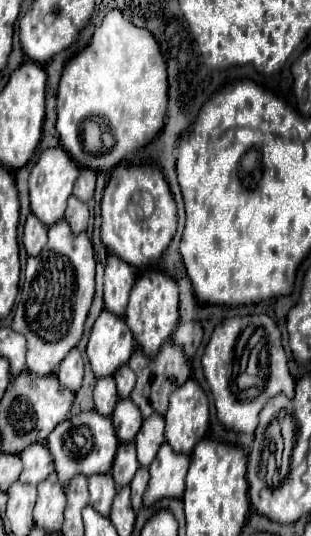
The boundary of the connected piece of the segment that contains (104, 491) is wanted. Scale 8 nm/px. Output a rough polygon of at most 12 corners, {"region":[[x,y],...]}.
{"region":[[109,472],[89,478],[89,506],[109,516],[117,488]]}

